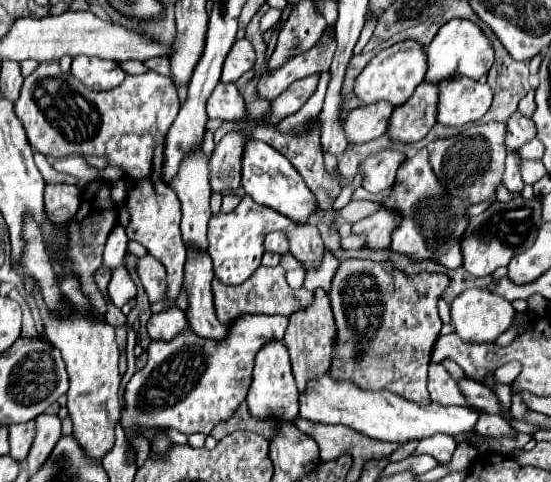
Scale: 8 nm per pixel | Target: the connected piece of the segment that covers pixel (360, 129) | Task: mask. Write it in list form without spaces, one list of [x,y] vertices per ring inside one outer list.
[[[375,102],[355,108],[343,122],[347,140],[351,144],[363,144],[373,138],[379,138],[387,132],[387,124],[395,106],[391,102]]]

